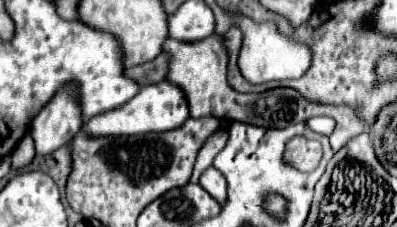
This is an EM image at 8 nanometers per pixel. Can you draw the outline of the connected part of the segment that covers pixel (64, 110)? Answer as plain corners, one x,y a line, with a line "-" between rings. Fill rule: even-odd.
59,93
43,111
33,119
31,137
35,143
35,155
49,155
55,149
67,145
81,129
79,107
71,93

